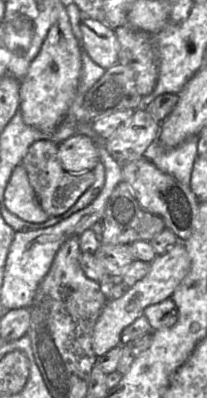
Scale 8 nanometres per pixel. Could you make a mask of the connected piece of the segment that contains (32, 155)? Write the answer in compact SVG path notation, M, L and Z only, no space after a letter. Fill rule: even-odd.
M51 140L35 141L21 162L41 208L50 218L65 213L94 182L92 171L80 174L64 171L57 158L58 146Z

